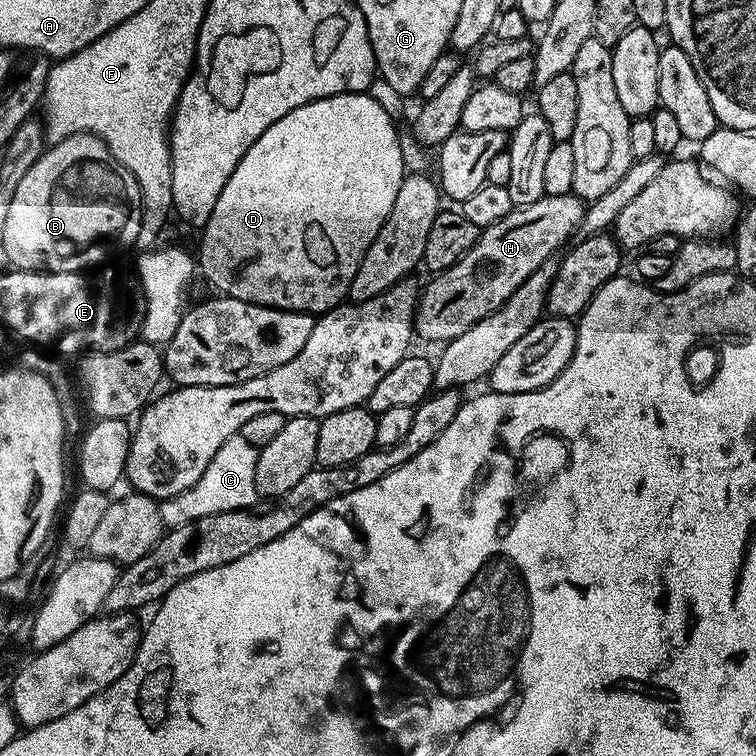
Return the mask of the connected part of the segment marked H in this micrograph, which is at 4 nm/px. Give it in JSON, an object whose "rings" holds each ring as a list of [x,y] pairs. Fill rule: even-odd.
{"rings":[[[569,194],[565,196],[548,196],[544,197],[533,204],[525,204],[517,207],[506,218],[502,218],[502,222],[498,222],[494,226],[483,229],[480,233],[480,238],[470,251],[466,253],[461,260],[458,261],[452,268],[431,277],[432,281],[428,284],[428,289],[423,289],[419,305],[416,309],[416,319],[414,321],[414,332],[417,337],[420,336],[424,340],[440,340],[439,342],[447,342],[453,340],[458,334],[462,334],[466,330],[470,330],[470,326],[474,326],[482,318],[486,318],[490,314],[494,314],[494,310],[501,308],[506,302],[506,298],[510,298],[510,294],[514,294],[514,290],[518,290],[518,286],[522,286],[522,282],[526,282],[526,278],[530,278],[530,274],[534,274],[534,270],[538,270],[542,265],[549,263],[553,259],[552,255],[559,250],[560,246],[567,240],[568,235],[578,228],[578,212],[576,216],[576,204],[578,200],[575,195]]]}

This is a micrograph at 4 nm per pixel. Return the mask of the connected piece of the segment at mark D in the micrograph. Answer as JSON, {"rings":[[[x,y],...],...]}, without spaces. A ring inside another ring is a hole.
{"rings":[[[345,92],[343,96],[331,96],[326,100],[316,100],[283,117],[274,123],[260,136],[258,142],[242,158],[234,174],[226,182],[218,202],[210,214],[208,223],[203,225],[204,241],[200,244],[198,264],[216,286],[217,293],[227,294],[235,300],[245,300],[251,304],[264,304],[268,308],[285,308],[291,312],[323,314],[329,308],[335,308],[348,296],[348,285],[352,283],[354,274],[360,268],[364,251],[374,242],[380,228],[386,222],[394,202],[398,198],[398,190],[406,179],[404,172],[404,152],[400,149],[400,140],[396,137],[393,117],[388,115],[371,94],[363,92]]]}

